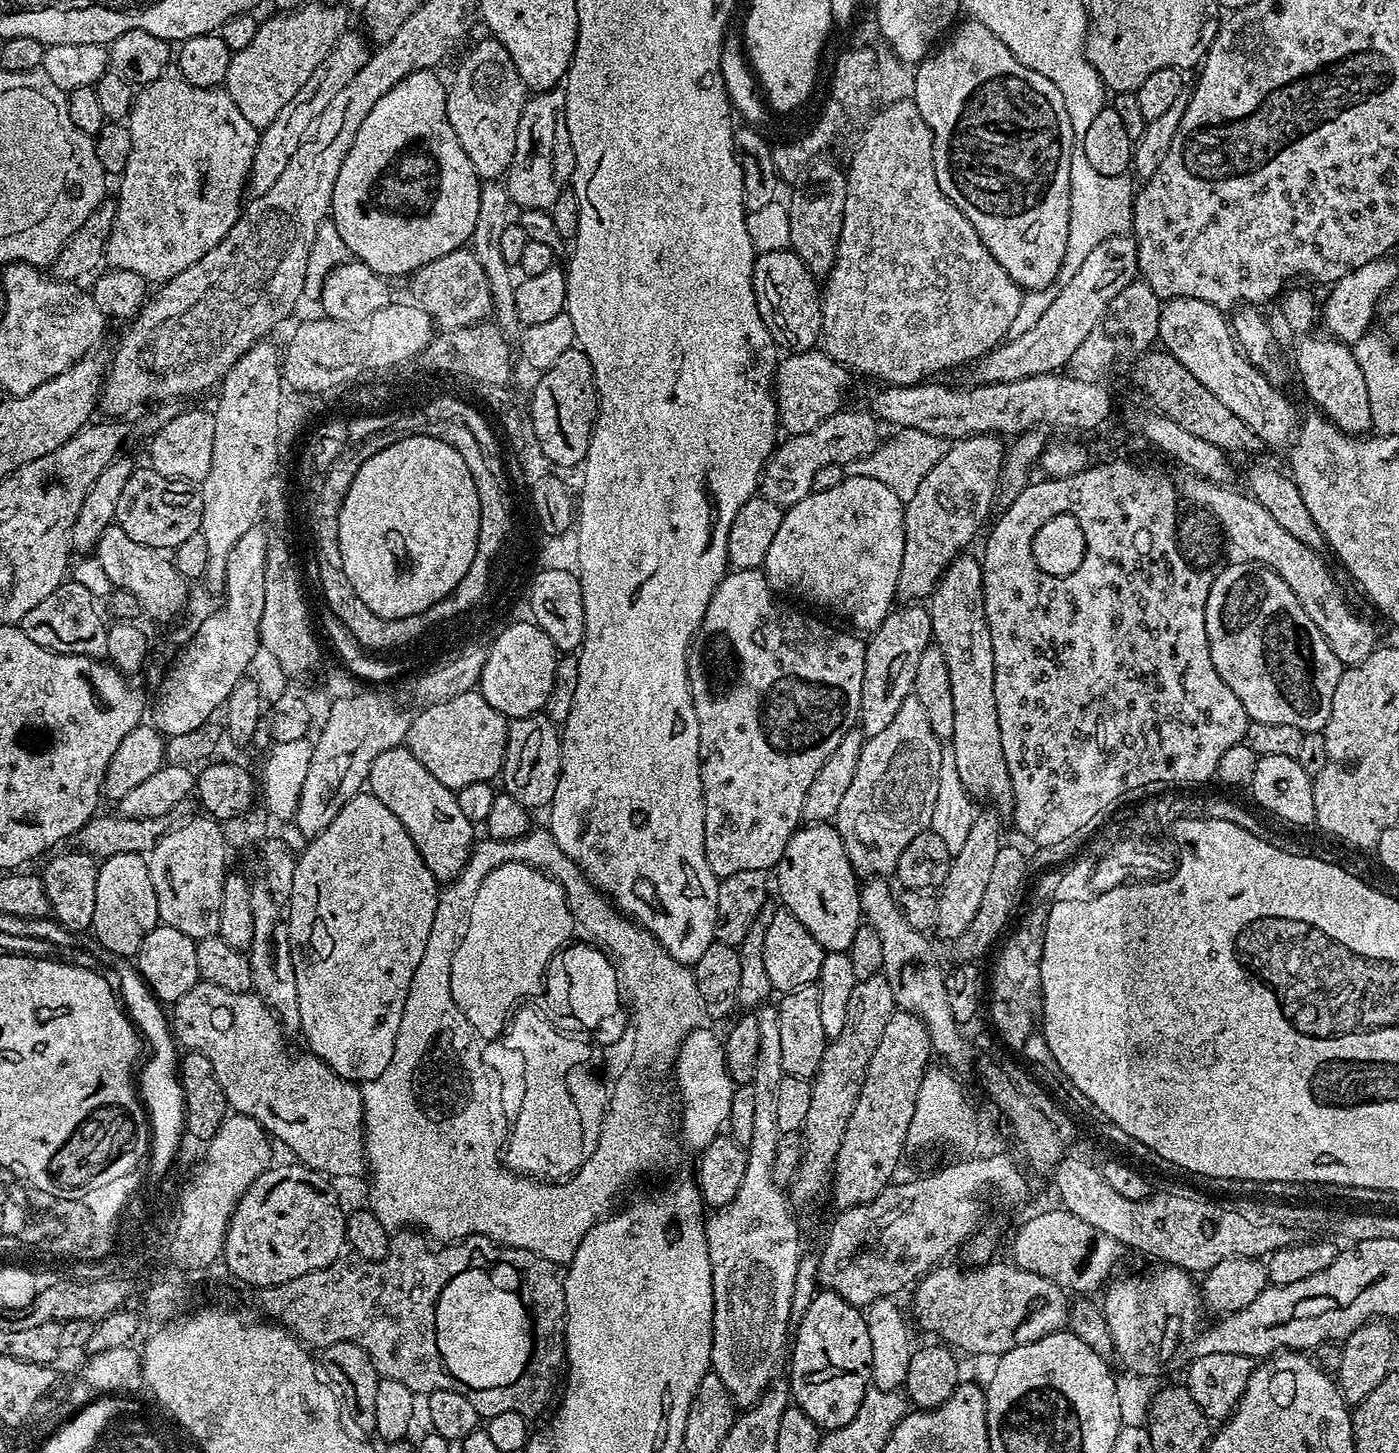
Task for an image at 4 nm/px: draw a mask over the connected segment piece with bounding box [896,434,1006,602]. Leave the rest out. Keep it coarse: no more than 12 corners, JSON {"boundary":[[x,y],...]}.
{"boundary":[[999,435],[939,453],[904,505],[904,602],[931,595],[982,532]]}

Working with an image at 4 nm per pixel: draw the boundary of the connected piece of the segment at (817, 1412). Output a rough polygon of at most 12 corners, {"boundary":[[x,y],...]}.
{"boundary":[[817,1291],[794,1328],[790,1396],[821,1430],[870,1387],[864,1312]]}

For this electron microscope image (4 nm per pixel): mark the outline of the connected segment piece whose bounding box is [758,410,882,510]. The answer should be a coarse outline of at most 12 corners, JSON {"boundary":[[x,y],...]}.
{"boundary":[[841,410],[788,436],[764,464],[759,495],[785,510],[822,466],[881,443],[871,411]]}

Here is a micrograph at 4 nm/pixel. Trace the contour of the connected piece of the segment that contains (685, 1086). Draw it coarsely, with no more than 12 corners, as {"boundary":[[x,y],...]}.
{"boundary":[[695,1028],[676,1055],[680,1132],[725,1131],[734,1085],[721,1037]]}

